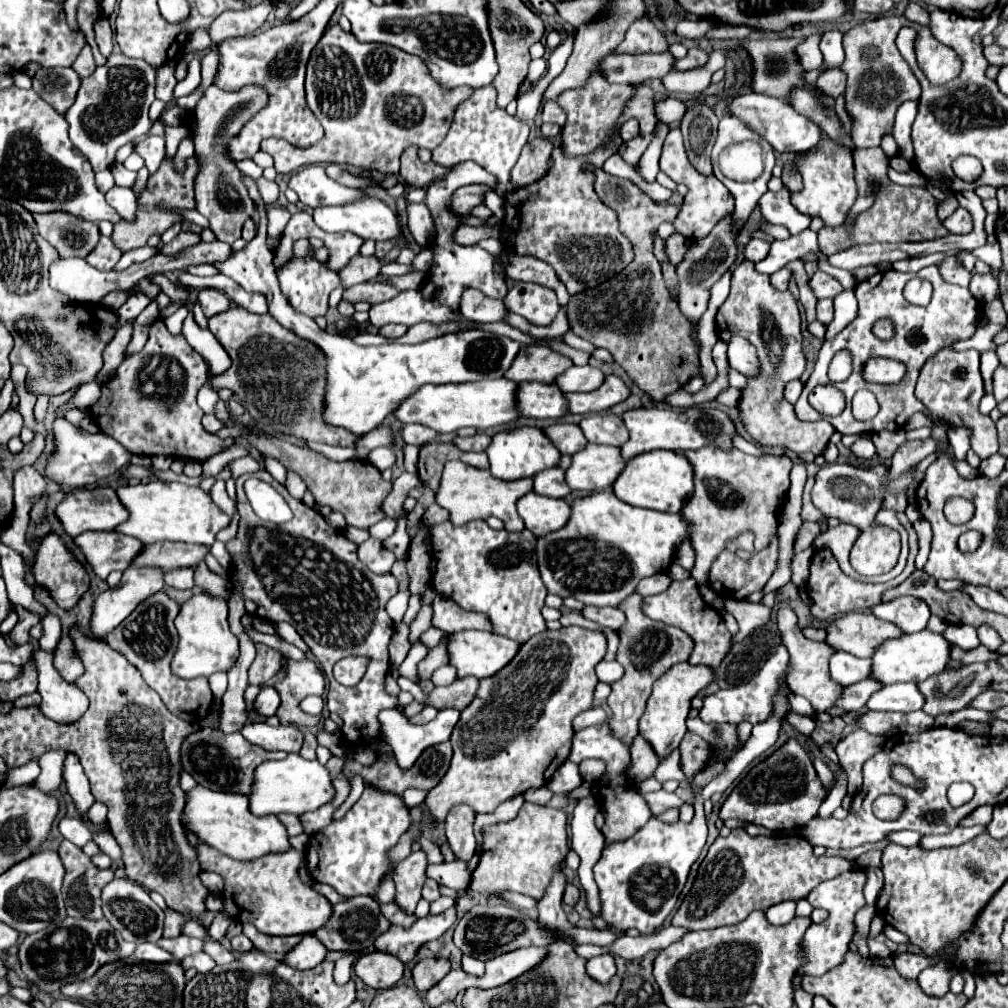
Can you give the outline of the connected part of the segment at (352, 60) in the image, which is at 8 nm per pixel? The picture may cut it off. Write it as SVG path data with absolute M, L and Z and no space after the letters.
M332 26L324 32L306 66L306 102L314 116L322 122L326 134L320 142L310 148L294 148L284 140L268 138L262 142L260 150L268 152L274 158L274 168L280 174L296 172L302 166L310 164L342 164L360 168L366 172L380 172L380 174L396 174L400 168L400 154L406 146L416 144L420 148L434 150L448 134L448 126L454 118L456 108L472 96L470 86L444 90L438 82L424 70L420 58L412 54L404 54L388 44L364 44L358 42L350 32L344 32L340 26Z

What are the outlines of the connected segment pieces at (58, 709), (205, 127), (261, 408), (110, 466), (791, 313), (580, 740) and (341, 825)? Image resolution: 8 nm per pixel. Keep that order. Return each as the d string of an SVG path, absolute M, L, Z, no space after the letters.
M38 650L34 656L36 668L40 670L38 682L38 692L42 696L40 710L44 712L46 718L60 724L76 722L84 714L84 710L88 710L86 694L76 684L68 684L60 678L58 670L52 664L50 652Z
M248 84L236 92L226 92L218 86L210 86L202 100L194 108L194 156L198 160L198 174L194 178L196 210L210 220L210 230L218 240L232 244L240 238L240 230L246 218L254 212L254 202L242 182L242 172L236 162L228 156L228 142L244 128L244 124L268 104L268 92L260 84Z
M240 306L210 318L208 328L232 358L232 366L224 374L210 378L214 390L230 388L260 428L330 446L356 446L360 436L322 420L326 356L314 342L286 330L270 314L252 314Z
M64 418L54 422L52 434L56 438L56 454L58 454L52 468L56 474L54 482L58 482L58 484L68 484L72 488L94 484L100 478L120 472L132 458L132 454L120 442L116 442L112 436L102 434L102 432L90 434L90 432L82 430L80 426L72 426Z
M742 260L732 272L730 296L718 308L718 324L720 322L722 326L716 330L718 338L724 342L730 342L732 334L746 338L756 346L758 358L764 366L764 374L760 374L760 378L748 380L748 388L742 390L740 412L746 432L764 448L788 448L792 452L814 452L816 456L822 454L836 428L825 419L815 422L799 420L793 405L782 396L784 386L790 380L798 380L806 370L796 298L790 292L776 290L770 284L768 274L756 272L754 262Z
M608 723L593 725L575 732L572 739L572 750L570 750L568 758L574 764L580 764L586 758L598 758L606 764L606 772L598 780L598 792L596 792L596 796L600 800L600 812L604 814L604 820L606 820L604 828L602 828L606 842L630 838L640 826L644 826L650 820L652 812L650 812L644 796L628 778L628 770L632 766L628 746L610 732Z
M366 784L364 794L346 812L344 818L334 820L330 826L310 836L306 850L306 866L312 880L330 884L344 898L374 898L382 878L394 870L394 864L388 860L386 854L398 844L400 836L410 828L410 824L412 820L402 796Z

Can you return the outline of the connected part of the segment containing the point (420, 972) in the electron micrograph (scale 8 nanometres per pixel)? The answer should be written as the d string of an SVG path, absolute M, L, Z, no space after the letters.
M424 958L412 970L414 986L420 992L426 992L436 982L440 982L448 972L450 972L450 962L446 958Z

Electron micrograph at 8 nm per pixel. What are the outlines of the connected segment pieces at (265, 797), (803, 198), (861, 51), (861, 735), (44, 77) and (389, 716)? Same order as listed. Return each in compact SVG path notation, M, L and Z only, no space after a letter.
M290 754L284 760L268 760L256 768L256 786L252 786L250 794L250 810L256 816L266 814L306 814L318 810L322 804L330 802L336 796L332 786L330 772L318 760L304 760L298 754Z
M824 134L824 142L812 148L806 158L800 158L796 162L804 178L804 190L792 194L792 204L796 206L796 210L808 216L820 216L826 226L840 226L846 220L854 200L858 198L858 186L854 180L854 160L848 158L848 154L844 154L844 150L832 144L832 140Z
M882 16L844 32L842 44L846 60L840 70L848 76L844 98L846 112L852 120L852 138L858 148L880 146L882 138L892 134L896 108L906 100L918 100L922 94L918 78L894 44L898 30L906 24L910 24L910 20L904 16Z
M854 730L842 738L836 746L838 760L848 774L848 792L858 792L862 786L862 764L880 750L884 744L882 736L874 736L866 730Z
M42 68L32 80L40 98L60 114L66 114L80 88L80 76L72 68Z
M388 708L388 710L380 710L378 714L378 722L380 722L380 734L384 738L384 742L392 748L398 764L402 768L408 768L416 762L416 758L422 754L422 750L426 750L428 746L434 746L434 744L440 744L440 742L446 742L450 740L450 734L452 734L452 728L456 726L460 718L460 710L454 710L454 708L446 708L446 710L440 710L438 716L424 724L424 726L418 726L418 724L412 724L404 714L400 714L396 708Z

